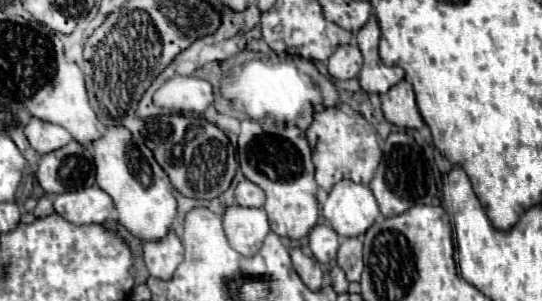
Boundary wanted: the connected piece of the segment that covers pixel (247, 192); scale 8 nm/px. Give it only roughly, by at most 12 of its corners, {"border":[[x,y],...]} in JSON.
{"border":[[243,179],[235,199],[243,207],[263,207],[261,187]]}

